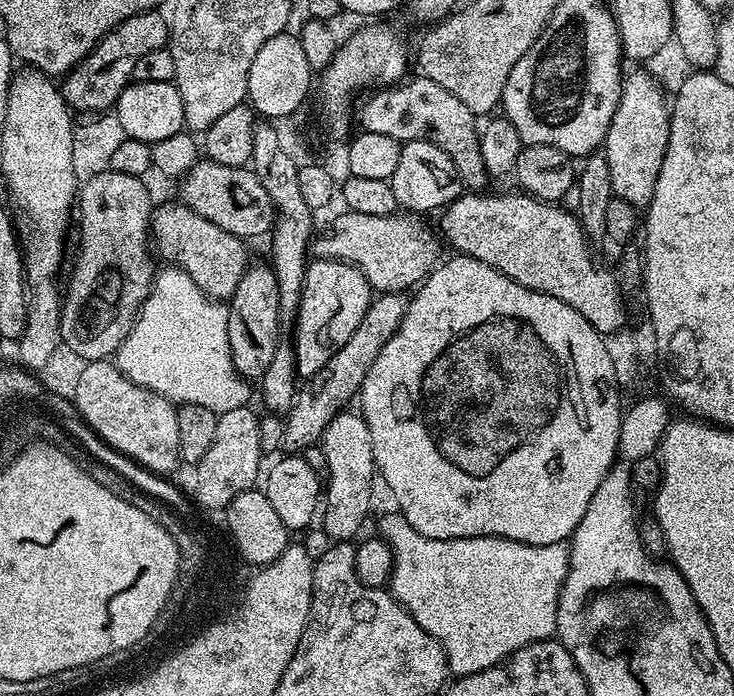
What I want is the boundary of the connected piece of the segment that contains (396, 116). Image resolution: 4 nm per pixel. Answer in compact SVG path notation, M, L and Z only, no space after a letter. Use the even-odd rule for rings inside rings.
M422 75L415 79L408 78L395 86L384 86L365 95L364 105L360 108L359 127L374 134L390 134L390 138L401 142L425 140L438 146L438 150L446 150L446 154L450 154L450 162L454 162L465 189L483 189L490 177L480 153L478 118L466 110L450 90L442 90L438 82L430 82Z

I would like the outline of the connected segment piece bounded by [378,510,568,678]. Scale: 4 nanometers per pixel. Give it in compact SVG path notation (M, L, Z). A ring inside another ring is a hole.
M391 511L381 518L380 529L378 529L380 539L385 540L392 551L390 591L394 599L412 615L414 622L418 622L418 626L422 626L422 630L426 630L426 634L430 634L440 643L442 650L446 654L449 673L453 677L459 678L481 672L490 666L499 664L501 660L507 658L512 652L517 652L522 646L555 637L560 587L568 573L567 543L551 544L550 546L530 546L522 542L508 540L504 536L467 536L466 538L454 538L453 540L435 540L418 534L418 530L414 530L410 526L410 522L406 522L406 518L400 515L399 511Z

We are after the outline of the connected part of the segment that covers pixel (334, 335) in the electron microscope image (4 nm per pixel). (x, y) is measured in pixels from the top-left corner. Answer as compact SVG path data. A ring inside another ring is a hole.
M309 259L294 333L297 377L318 374L318 370L322 370L322 366L326 366L326 362L346 346L350 334L358 330L358 322L362 322L362 314L366 314L373 299L374 289L362 270L341 260Z

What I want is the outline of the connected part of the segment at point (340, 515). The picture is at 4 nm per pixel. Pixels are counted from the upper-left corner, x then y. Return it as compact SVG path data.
M343 410L337 413L326 426L322 437L322 447L328 463L326 491L322 496L322 532L334 542L352 542L361 535L360 527L372 508L372 476L374 480L377 475L370 430L359 411L350 411Z

